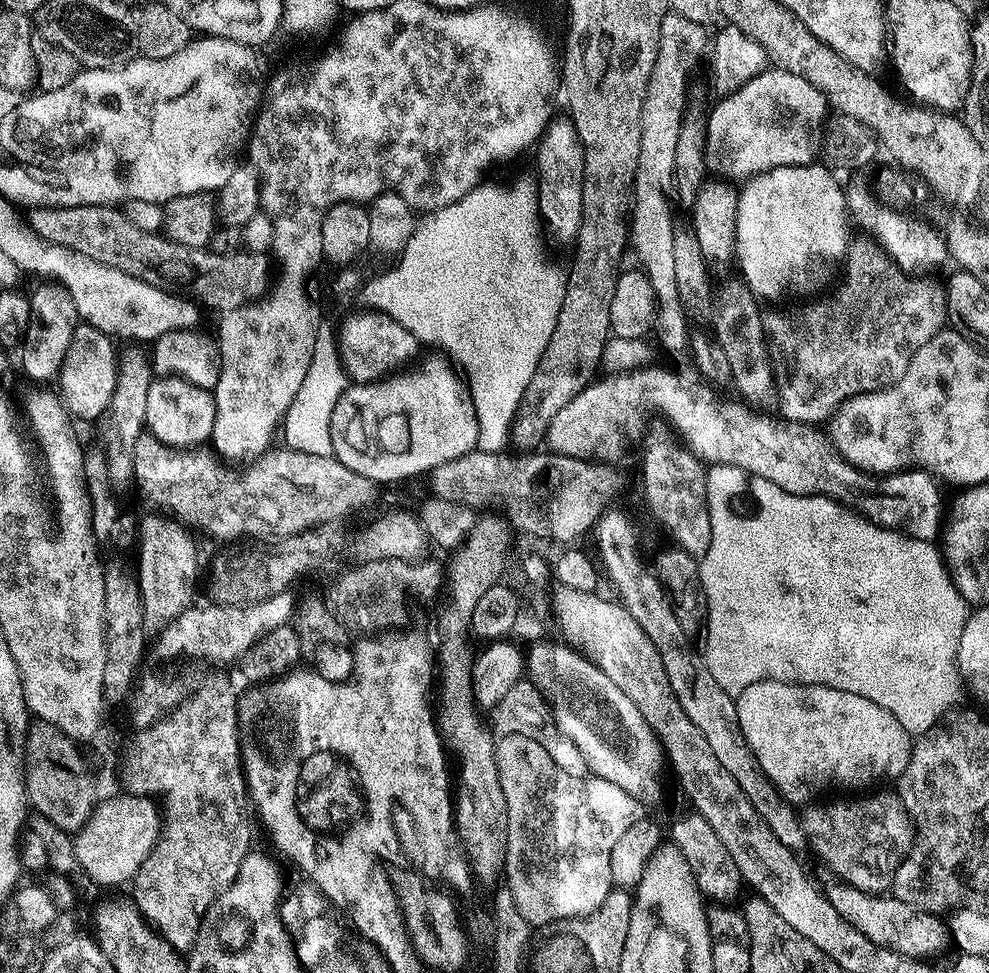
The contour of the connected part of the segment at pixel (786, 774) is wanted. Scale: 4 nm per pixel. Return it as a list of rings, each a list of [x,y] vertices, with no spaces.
[[[763,680],[746,686],[735,697],[738,720],[754,756],[770,782],[784,795],[789,805],[808,806],[827,788],[868,790],[879,780],[899,781],[910,762],[914,743],[902,722],[870,698],[847,692],[833,684],[791,684],[785,680]]]

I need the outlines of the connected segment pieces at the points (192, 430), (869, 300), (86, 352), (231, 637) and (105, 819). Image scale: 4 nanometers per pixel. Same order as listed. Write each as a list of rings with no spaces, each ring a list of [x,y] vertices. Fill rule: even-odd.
[[[178,377],[153,379],[146,402],[147,431],[170,448],[192,450],[204,446],[212,439],[216,403],[211,391],[199,388]]]
[[[879,258],[872,264],[872,268],[852,268],[848,272],[848,284],[844,284],[836,292],[836,300],[820,300],[817,299],[813,308],[804,308],[801,312],[768,312],[766,316],[766,330],[770,335],[771,345],[775,349],[793,350],[794,354],[779,355],[779,363],[793,364],[798,370],[796,379],[785,383],[780,390],[780,403],[778,412],[785,420],[796,420],[802,423],[819,425],[824,420],[835,413],[844,401],[849,400],[851,396],[857,396],[863,392],[879,392],[881,388],[889,388],[894,382],[898,382],[898,378],[902,378],[902,374],[906,370],[906,366],[910,366],[910,362],[914,358],[914,354],[922,346],[926,346],[926,342],[930,342],[930,338],[934,338],[934,334],[941,331],[945,327],[944,312],[946,313],[946,296],[943,291],[940,292],[932,284],[923,284],[923,279],[913,278],[909,273],[903,272],[894,261],[887,258]]]
[[[83,322],[77,325],[72,328],[66,358],[62,358],[58,377],[58,385],[60,384],[58,395],[64,401],[64,409],[68,411],[69,416],[77,421],[96,419],[99,421],[107,413],[110,402],[114,398],[114,386],[118,382],[120,365],[118,348],[116,352],[117,341],[94,326]]]
[[[293,592],[270,594],[261,600],[251,600],[249,604],[211,602],[205,608],[190,607],[159,633],[156,656],[164,664],[178,659],[193,660],[196,664],[236,664],[264,635],[293,619],[298,607]]]
[[[123,794],[101,799],[92,817],[75,833],[78,862],[92,884],[124,884],[135,881],[142,862],[160,840],[162,812],[151,795]]]

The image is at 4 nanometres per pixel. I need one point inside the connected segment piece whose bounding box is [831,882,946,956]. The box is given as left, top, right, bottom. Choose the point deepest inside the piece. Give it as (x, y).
(884, 918)

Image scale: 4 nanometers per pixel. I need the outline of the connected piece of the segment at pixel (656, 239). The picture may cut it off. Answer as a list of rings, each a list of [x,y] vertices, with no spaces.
[[[669,11],[662,18],[662,30],[660,31],[660,41],[658,42],[658,58],[654,62],[654,70],[650,74],[650,82],[646,86],[646,98],[642,102],[642,142],[640,143],[640,149],[638,150],[638,170],[636,171],[636,181],[632,187],[632,211],[630,213],[630,248],[631,251],[636,251],[636,256],[640,259],[638,262],[639,267],[643,269],[645,275],[648,276],[650,286],[653,287],[653,298],[655,300],[655,319],[654,319],[654,332],[656,330],[656,336],[660,339],[660,344],[664,348],[669,348],[672,352],[680,352],[689,347],[689,333],[690,323],[689,317],[684,311],[684,303],[682,298],[678,298],[678,282],[674,279],[674,238],[678,231],[677,225],[672,225],[672,208],[674,209],[674,191],[673,180],[675,178],[674,172],[674,154],[677,153],[678,136],[682,133],[682,128],[686,123],[686,117],[684,117],[684,111],[688,108],[688,79],[692,76],[692,71],[700,64],[700,59],[705,59],[706,53],[710,48],[710,32],[701,26],[698,22],[690,22],[690,18],[682,18],[682,14]]]

